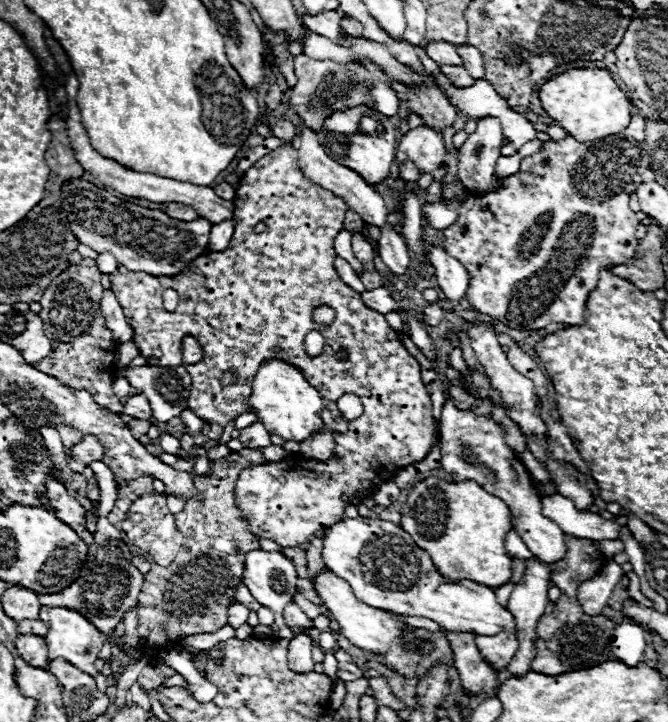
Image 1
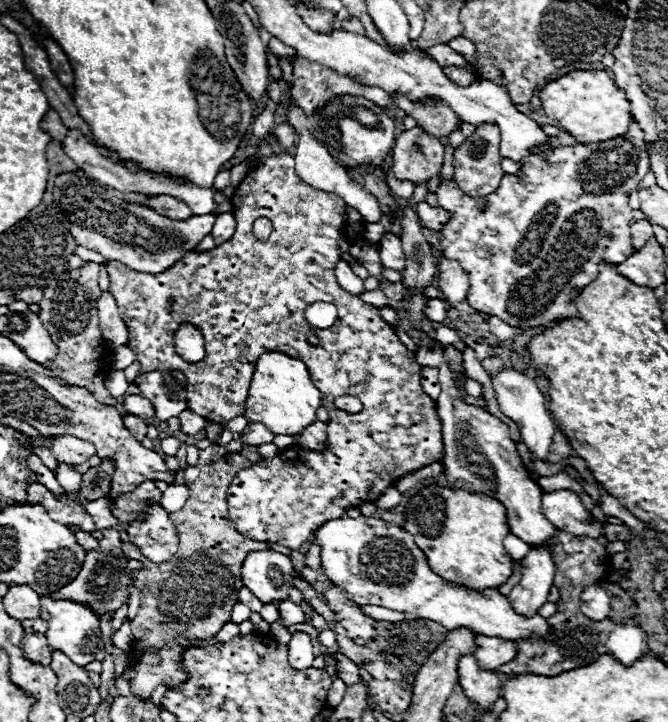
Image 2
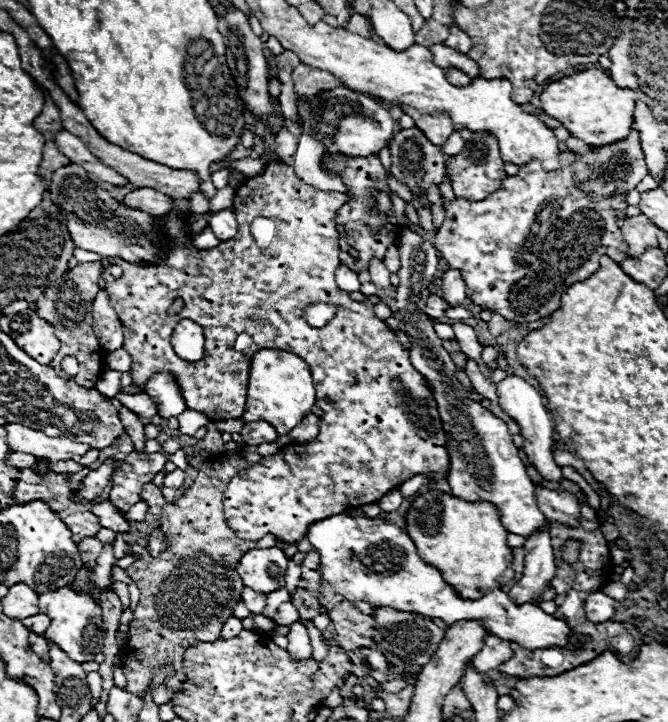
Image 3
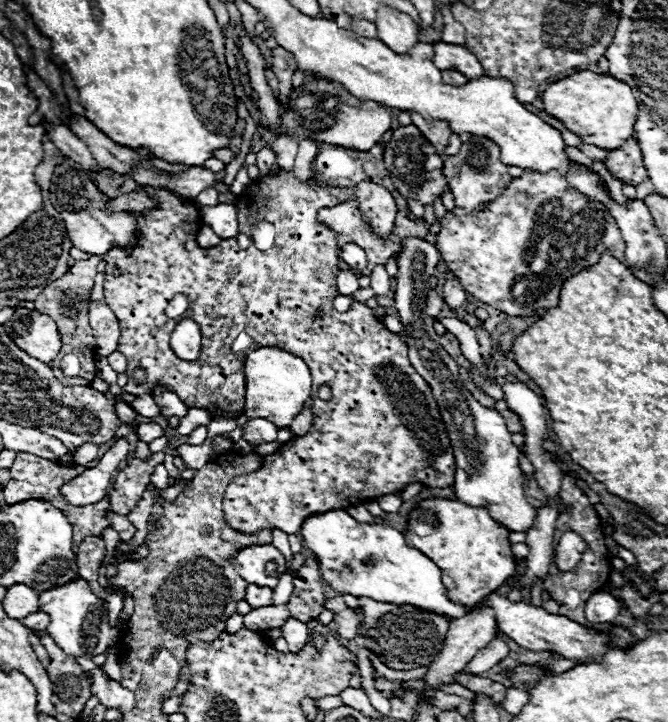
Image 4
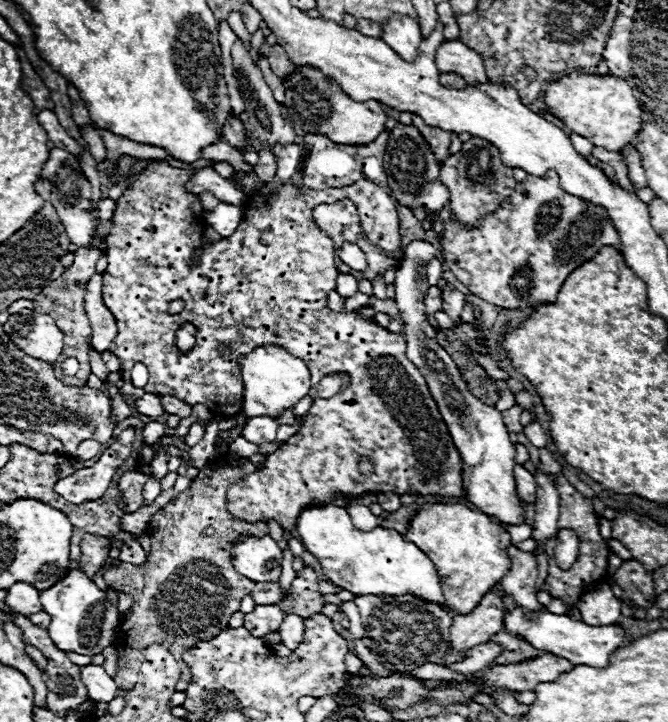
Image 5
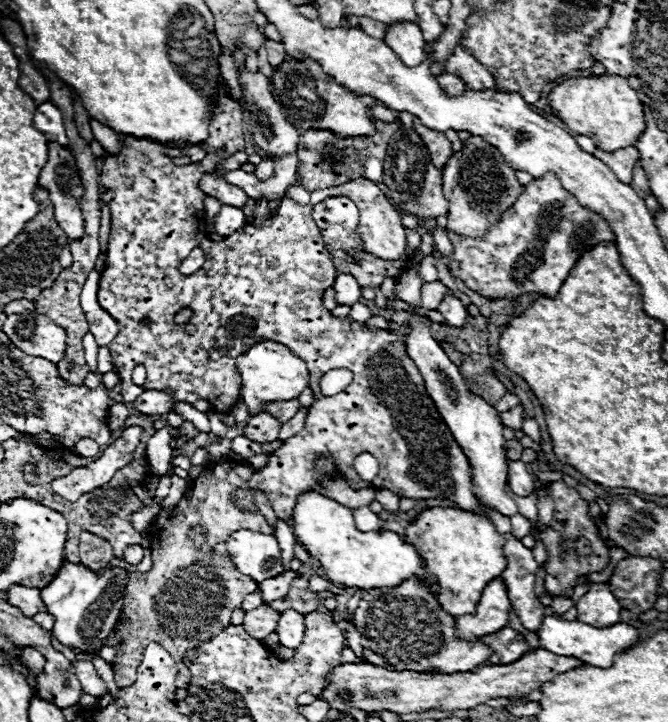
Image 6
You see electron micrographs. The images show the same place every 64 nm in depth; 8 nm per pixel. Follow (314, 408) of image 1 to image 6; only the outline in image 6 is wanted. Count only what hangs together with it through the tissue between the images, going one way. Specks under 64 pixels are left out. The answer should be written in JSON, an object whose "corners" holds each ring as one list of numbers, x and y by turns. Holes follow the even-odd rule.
{"corners":[[272,340,256,342,246,354,240,354,236,358,236,366,242,378,242,396,250,416,258,414,260,402,298,398,300,392,308,386,308,378,310,378,306,362,296,354,292,354,284,344]]}

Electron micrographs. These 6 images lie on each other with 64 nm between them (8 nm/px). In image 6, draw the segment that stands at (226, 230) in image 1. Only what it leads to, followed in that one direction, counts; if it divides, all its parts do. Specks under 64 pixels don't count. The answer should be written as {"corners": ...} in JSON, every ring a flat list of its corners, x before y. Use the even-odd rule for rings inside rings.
{"corners":[[222,206,220,214,214,218,216,232,222,236,234,234,240,226,244,226,244,222,246,222,246,216,242,208,234,208,234,206]]}

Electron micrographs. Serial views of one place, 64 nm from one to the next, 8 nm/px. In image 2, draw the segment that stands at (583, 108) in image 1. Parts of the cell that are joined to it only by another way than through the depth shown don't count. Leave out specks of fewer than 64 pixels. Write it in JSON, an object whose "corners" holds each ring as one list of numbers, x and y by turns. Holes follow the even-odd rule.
{"corners":[[576,70,558,80,552,80,540,90,540,100,546,116,558,120,562,130,584,144,604,142,626,134,632,122,626,92,614,84,606,70]]}

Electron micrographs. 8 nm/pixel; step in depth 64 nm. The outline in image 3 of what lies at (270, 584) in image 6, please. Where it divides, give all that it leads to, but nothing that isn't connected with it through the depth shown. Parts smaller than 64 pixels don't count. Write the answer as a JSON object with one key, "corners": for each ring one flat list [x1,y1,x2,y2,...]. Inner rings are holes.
{"corners":[[244,588,242,590,242,602,248,606,248,610,252,614,262,614,264,606,266,606,266,594,260,594,260,592,254,592,252,588]]}

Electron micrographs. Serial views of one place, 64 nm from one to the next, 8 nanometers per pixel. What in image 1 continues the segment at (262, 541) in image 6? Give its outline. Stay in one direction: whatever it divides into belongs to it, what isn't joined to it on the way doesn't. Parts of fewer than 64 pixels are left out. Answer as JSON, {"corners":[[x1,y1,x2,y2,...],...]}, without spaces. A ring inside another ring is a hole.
{"corners":[[252,550,246,554,246,562,244,562,244,574,242,574,242,582,248,586,248,590,252,592,252,596,262,604,262,606,268,606,274,610,274,624,270,626,272,628,272,636,276,638,284,638,284,640,292,640,292,630,286,626,284,622,284,606,288,602,292,602,292,596,296,592,296,570,294,570,294,564,280,552,266,552,266,550]]}

